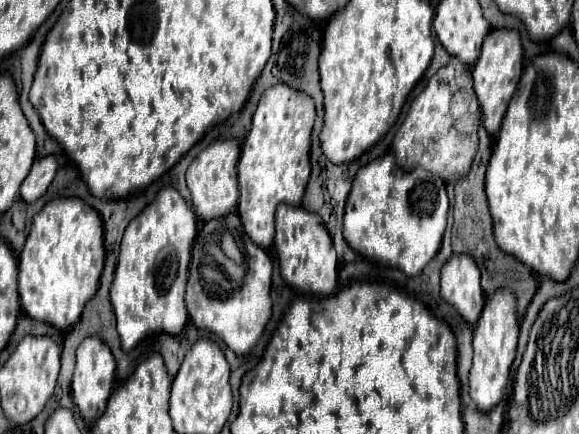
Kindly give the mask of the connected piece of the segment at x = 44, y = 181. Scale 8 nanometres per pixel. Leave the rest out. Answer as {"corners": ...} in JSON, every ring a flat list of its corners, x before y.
{"corners":[[53,155,37,157,29,175,25,177,25,181,21,185,21,199,25,203,37,201,47,191,47,187,51,185,55,171,57,171,57,161]]}

